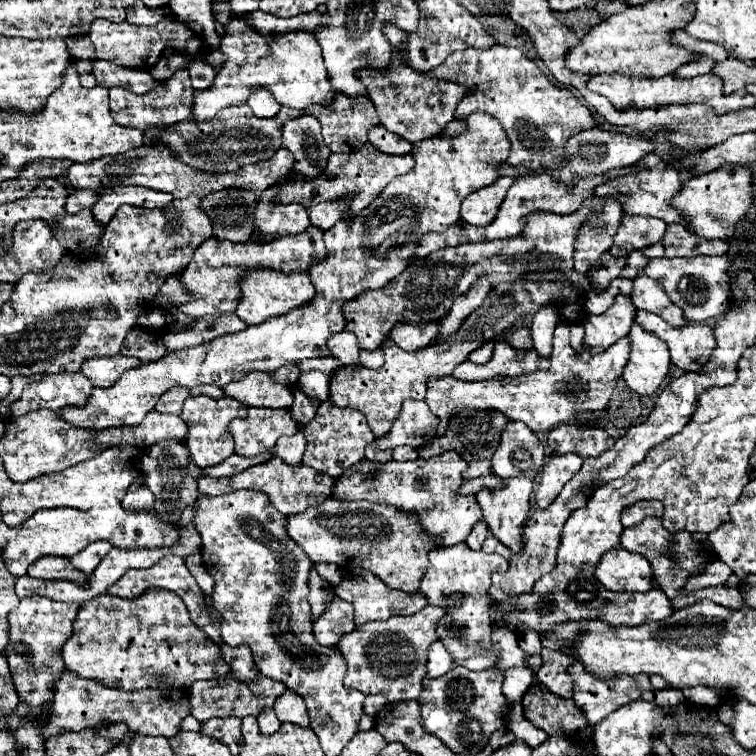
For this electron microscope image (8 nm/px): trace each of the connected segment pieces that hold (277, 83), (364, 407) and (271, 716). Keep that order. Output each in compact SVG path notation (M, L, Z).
M233 16L225 26L225 38L219 50L227 58L215 82L207 90L195 90L193 98L193 118L197 122L211 120L215 114L227 106L241 104L249 96L249 86L267 86L275 100L283 106L303 110L313 104L329 104L337 94L329 84L327 70L323 66L321 46L309 30L293 30L287 34L259 34L251 30L247 22Z
M517 280L513 284L505 282L505 284L501 284L501 286L497 286L489 292L483 306L465 320L465 324L461 326L461 330L455 336L439 340L439 342L435 342L435 344L431 344L423 350L417 350L417 352L405 352L399 346L395 346L395 342L387 340L383 344L385 364L383 364L381 370L369 370L369 368L359 366L359 364L341 366L339 370L335 370L335 374L331 376L329 402L335 402L337 406L347 406L347 408L359 410L367 418L367 424L371 426L371 432L377 438L383 438L383 434L387 434L391 430L391 424L395 422L395 418L399 414L399 408L401 408L405 398L425 398L429 376L447 376L447 374L451 374L455 370L455 366L465 362L467 356L475 348L479 348L483 342L491 340L491 336L495 332L501 332L503 328L509 328L521 316L525 316L527 320L525 320L523 328L519 328L511 336L509 342L515 348L531 348L533 346L531 344L531 320L533 320L535 312L545 304L555 304L559 308L561 320L567 322L567 324L583 322L585 316L587 316L587 312L583 308L583 294L581 294L581 300L579 300L579 294L571 292L567 288L565 280L559 280L559 282Z
M273 708L263 710L263 714L259 714L257 722L259 722L259 730L261 730L263 734L275 734L275 732L279 730L279 726L281 726L281 722L277 720Z

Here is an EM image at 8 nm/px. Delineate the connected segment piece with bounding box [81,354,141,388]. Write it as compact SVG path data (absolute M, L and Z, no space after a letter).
M115 354L115 356L105 356L105 358L89 358L81 372L93 382L93 386L99 388L109 388L115 380L119 380L119 376L125 370L137 368L141 362L139 358L129 358L123 354Z

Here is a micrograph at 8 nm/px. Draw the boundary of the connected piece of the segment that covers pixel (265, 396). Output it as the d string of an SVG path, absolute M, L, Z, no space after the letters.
M251 372L239 382L223 386L225 396L243 402L245 406L269 406L269 408L291 408L293 392L289 386L271 382L273 372Z

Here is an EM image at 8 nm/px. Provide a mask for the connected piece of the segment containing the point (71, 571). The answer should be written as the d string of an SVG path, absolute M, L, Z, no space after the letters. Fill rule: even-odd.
M43 556L37 558L27 574L31 578L43 578L43 580L73 580L77 584L85 584L87 582L87 574L75 570L69 562L69 558L59 558L59 556Z

